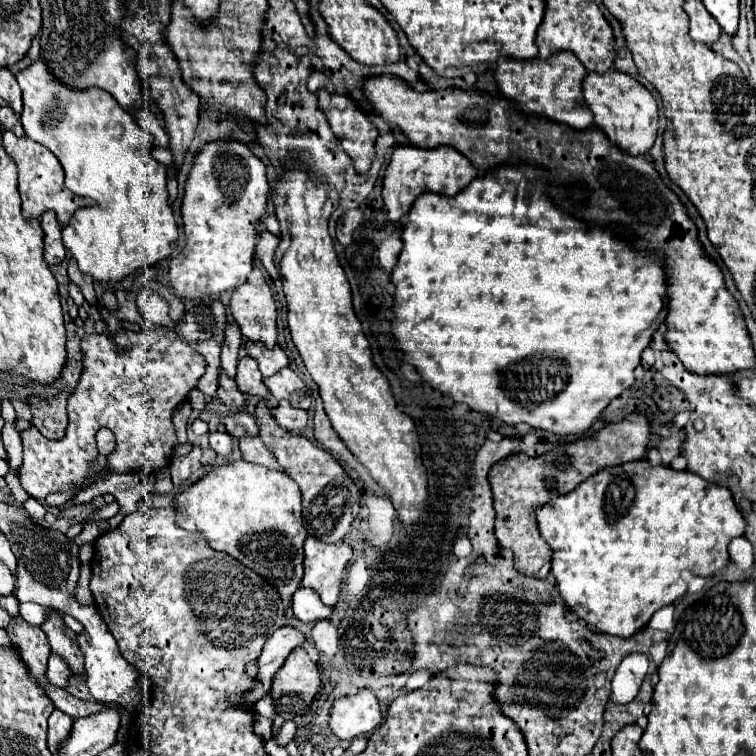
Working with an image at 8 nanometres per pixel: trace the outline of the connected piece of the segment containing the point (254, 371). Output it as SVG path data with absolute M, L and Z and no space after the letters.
M245 356L245 358L239 360L235 380L237 380L237 386L239 386L239 390L243 394L255 394L255 396L265 398L265 400L271 398L269 390L263 384L263 376L259 374L259 368L257 368L257 364L255 364L253 358Z

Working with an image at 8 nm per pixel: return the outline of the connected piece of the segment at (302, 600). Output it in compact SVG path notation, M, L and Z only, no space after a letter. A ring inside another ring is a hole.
M299 588L293 598L291 598L291 608L297 620L309 624L309 622L317 622L317 620L327 620L331 618L331 608L325 606L317 592L311 588Z

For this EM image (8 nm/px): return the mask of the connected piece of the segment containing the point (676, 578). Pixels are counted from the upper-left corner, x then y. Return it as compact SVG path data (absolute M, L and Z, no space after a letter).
M637 460L637 462L627 462L627 464L621 464L621 466L605 468L605 470L597 472L595 476L591 476L589 480L581 482L569 494L563 494L563 496L557 496L557 498L549 500L545 506L541 506L537 510L537 526L539 526L539 532L541 532L543 540L553 550L551 574L555 576L555 586L557 586L565 606L569 606L579 616L579 620L583 620L591 630L601 632L601 634L621 636L621 638L633 636L639 630L643 630L645 624L651 620L651 616L659 608L663 608L667 604L673 604L677 598L681 598L687 592L687 582L681 578L683 570L689 570L695 576L707 578L707 576L713 576L717 570L725 568L727 562L729 562L729 550L727 550L729 542L735 536L743 536L745 534L745 520L739 514L739 510L737 510L737 506L733 502L733 496L731 496L731 492L727 488L715 486L715 484L711 484L711 482L707 482L707 480L699 478L697 474L687 472L687 470L677 472L677 470L671 470L667 466L649 466L645 460Z

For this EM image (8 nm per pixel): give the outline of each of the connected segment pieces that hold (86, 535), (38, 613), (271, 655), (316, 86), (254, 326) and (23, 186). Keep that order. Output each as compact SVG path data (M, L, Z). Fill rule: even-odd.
M107 520L90 521L84 525L82 532L76 536L73 541L77 545L89 544L99 536L99 532L105 528Z
M21 604L19 614L21 614L21 618L25 618L29 624L35 624L35 626L39 626L39 622L45 620L43 606L39 606L39 604Z
M283 626L283 628L275 630L269 636L269 640L265 642L261 656L257 660L259 672L255 678L255 690L251 694L231 698L231 706L251 706L251 710L255 710L255 704L271 690L273 676L277 674L277 670L281 668L281 664L285 662L289 652L293 648L301 646L303 642L305 642L305 636L291 626Z
M313 70L309 80L307 80L307 88L315 94L317 90L321 90L325 86L325 82L327 82L327 76L323 72L319 72L319 70Z
M267 284L237 286L231 296L231 314L245 338L253 342L263 342L267 348L275 346L277 306Z
M3 132L1 136L3 146L7 150L7 154L13 158L13 162L17 164L17 174L19 174L19 194L21 194L21 212L25 216L31 218L39 218L43 212L53 210L59 224L67 226L71 220L71 214L77 208L83 206L93 206L95 202L91 198L75 198L75 194L65 186L65 172L59 164L59 160L47 152L45 146L41 146L39 142L33 142L31 138L17 138L11 132Z

